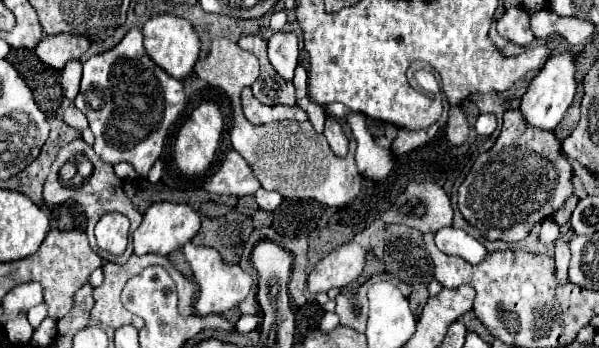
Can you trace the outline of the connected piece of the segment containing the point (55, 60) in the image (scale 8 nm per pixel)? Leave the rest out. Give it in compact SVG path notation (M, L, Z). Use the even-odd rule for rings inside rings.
M68 33L58 35L44 35L40 43L36 45L36 55L42 63L46 63L52 69L62 69L68 61L80 59L90 43L82 37L74 37Z

